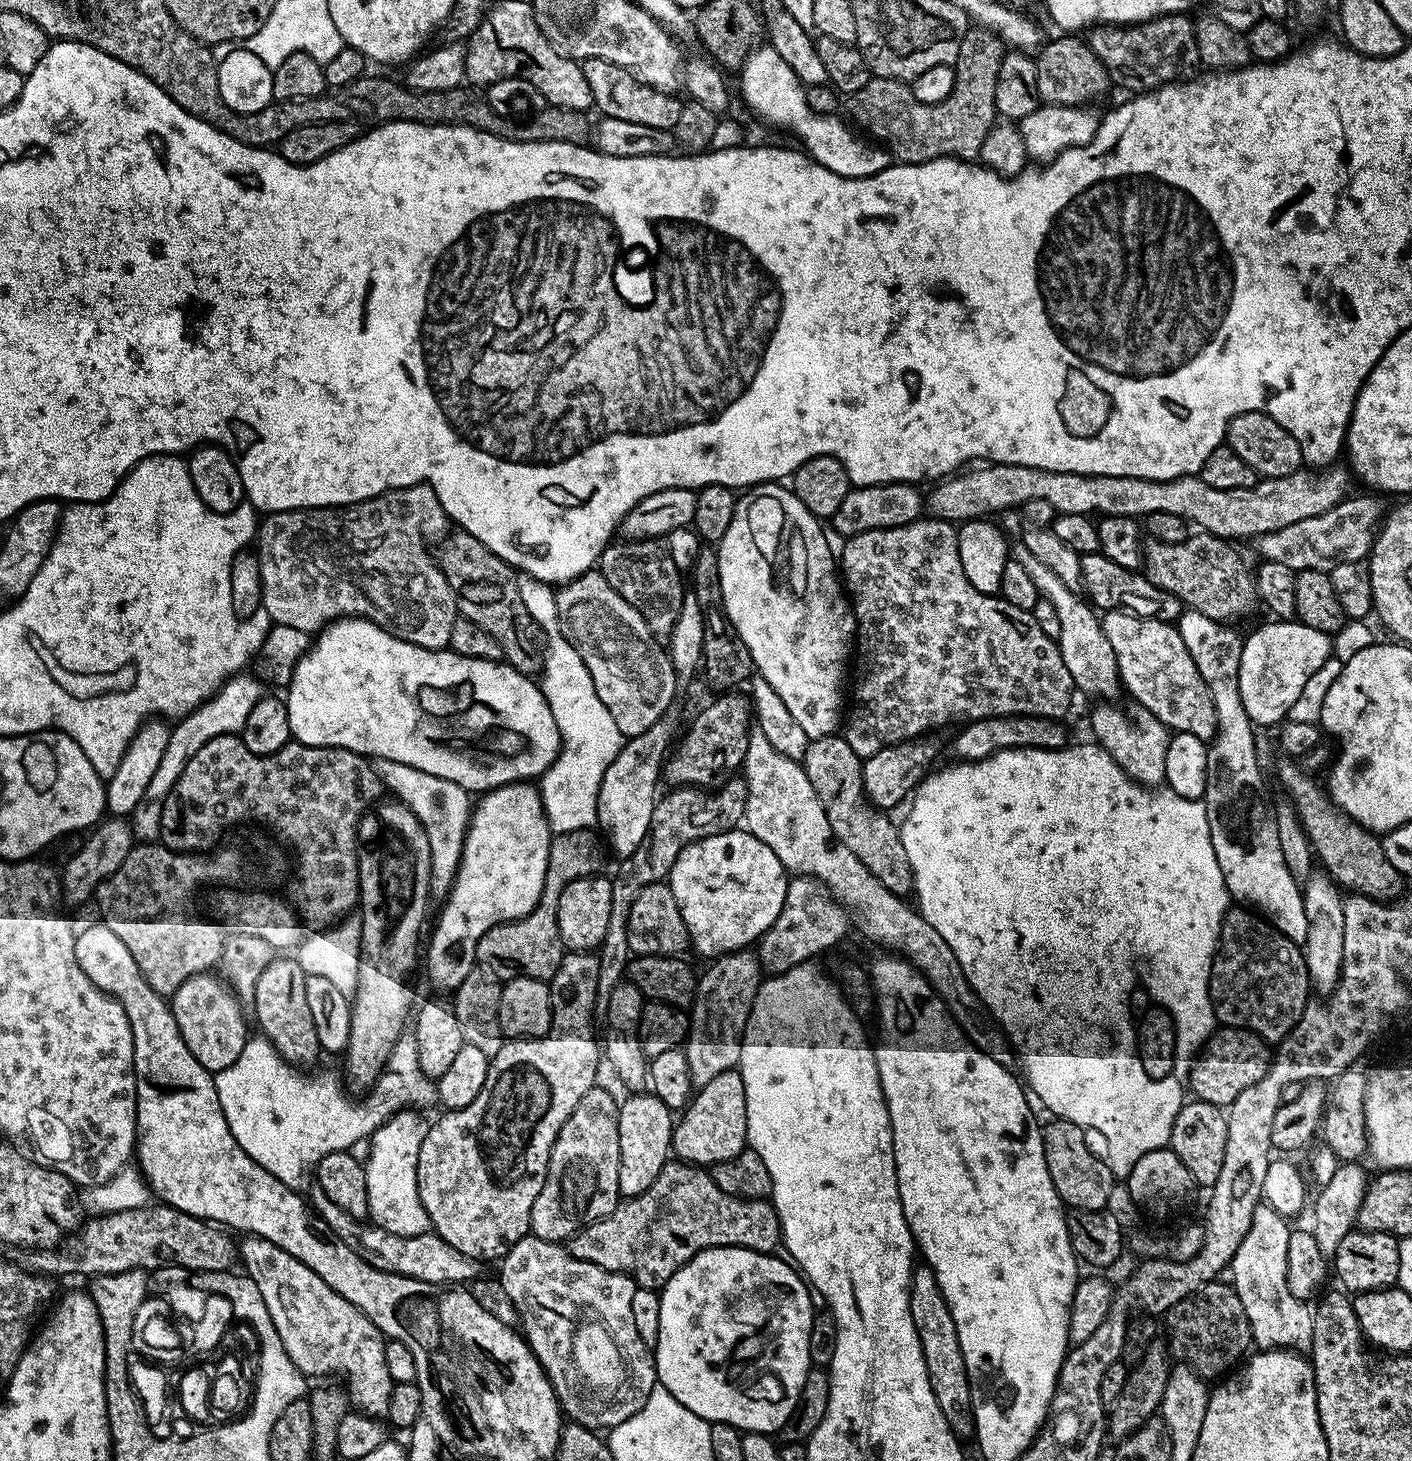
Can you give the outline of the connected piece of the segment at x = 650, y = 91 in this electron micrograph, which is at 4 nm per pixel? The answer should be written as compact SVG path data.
M585 60L582 64L586 82L590 82L593 105L605 116L622 118L622 122L642 122L642 126L675 129L681 101L675 95L659 92L649 84L642 83L627 68L619 68L605 60Z

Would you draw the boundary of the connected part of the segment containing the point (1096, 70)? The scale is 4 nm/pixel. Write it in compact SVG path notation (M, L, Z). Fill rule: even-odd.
M1060 34L1057 40L1051 40L1049 39L1034 56L1041 101L1058 106L1091 105L1095 96L1102 95L1107 88L1110 88L1106 66L1102 66L1098 54L1094 54L1087 39L1079 35Z

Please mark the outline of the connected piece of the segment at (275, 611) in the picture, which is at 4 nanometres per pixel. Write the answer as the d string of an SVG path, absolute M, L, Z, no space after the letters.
M428 483L395 488L357 504L346 504L343 508L295 508L285 512L269 512L259 521L258 531L254 537L254 555L260 563L260 577L262 578L260 603L263 611L268 613L273 624L290 626L294 630L302 630L309 634L319 633L321 628L327 628L333 620L359 616L360 619L374 622L378 627L384 628L390 634L411 644L437 650L447 649L450 642L450 629L453 628L454 622L458 618L456 596L452 592L450 582L446 582L430 548L428 552L428 544L424 541L424 528L444 528L449 527L449 524L450 521L444 512L444 507L438 502L438 494L434 494L434 490Z

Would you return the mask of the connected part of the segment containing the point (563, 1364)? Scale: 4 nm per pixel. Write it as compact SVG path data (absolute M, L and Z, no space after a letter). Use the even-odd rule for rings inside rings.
M531 1234L521 1238L499 1261L498 1267L498 1279L502 1290L506 1290L506 1298L510 1298L510 1302L516 1308L522 1335L544 1368L548 1381L556 1392L557 1400L567 1401L567 1372L570 1372L572 1359L576 1312L582 1311L583 1308L597 1312L596 1316L607 1328L613 1341L621 1350L627 1350L627 1375L630 1377L630 1384L632 1382L632 1389L621 1400L616 1400L613 1404L604 1404L597 1412L584 1412L580 1404L565 1403L562 1412L569 1421L581 1424L583 1428L610 1430L629 1420L638 1410L642 1410L646 1398L652 1396L652 1389L658 1384L656 1361L653 1349L648 1348L646 1342L638 1338L638 1329L634 1327L633 1299L634 1290L638 1285L628 1273L611 1272L602 1266L582 1262L571 1256L563 1243L543 1240Z

